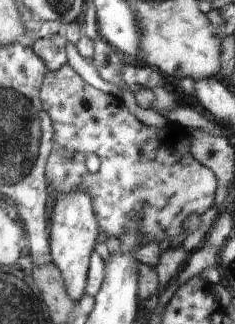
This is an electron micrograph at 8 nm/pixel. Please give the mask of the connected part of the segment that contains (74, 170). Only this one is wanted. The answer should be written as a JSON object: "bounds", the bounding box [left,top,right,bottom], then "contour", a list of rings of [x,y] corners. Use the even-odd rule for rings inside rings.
{"bounds":[39,64,218,247],"contour":[[[68,64],[57,71],[47,71],[39,98],[53,127],[51,155],[48,156],[44,171],[47,184],[59,194],[83,189],[91,197],[93,213],[99,223],[100,232],[119,238],[131,223],[137,221],[141,227],[141,246],[148,243],[163,243],[167,239],[171,243],[170,247],[179,247],[188,236],[183,221],[189,215],[202,216],[214,205],[218,187],[217,177],[209,167],[198,163],[189,153],[189,149],[185,151],[179,149],[179,147],[189,147],[190,133],[183,125],[167,122],[167,125],[161,129],[145,126],[125,107],[121,98],[102,93],[89,83],[85,83]],[[161,147],[163,151],[167,149],[171,151],[173,147],[173,165],[171,165],[171,157],[165,161],[163,157],[159,159],[159,155],[151,155],[151,153],[159,153]],[[67,152],[72,154],[70,158],[66,157]],[[91,154],[97,155],[101,160],[101,167],[97,173],[89,172],[85,165],[87,156]]]}

